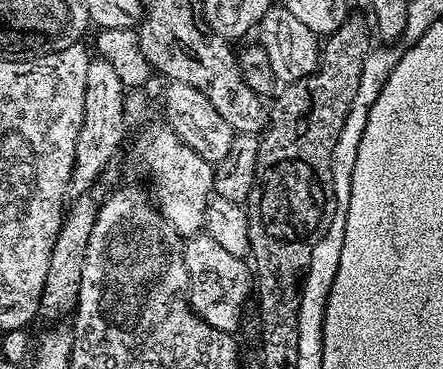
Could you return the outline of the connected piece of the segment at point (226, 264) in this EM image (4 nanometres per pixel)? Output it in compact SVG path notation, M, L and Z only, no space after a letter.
M193 235L188 238L185 245L185 273L189 276L189 297L187 293L187 304L197 316L208 321L217 329L233 331L240 326L243 320L241 308L245 300L250 300L251 290L254 288L251 269L242 258L231 255L225 248L219 247L215 239L206 235Z

